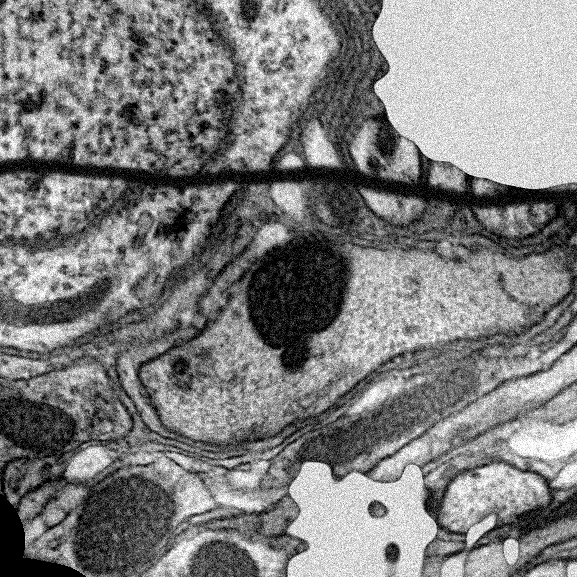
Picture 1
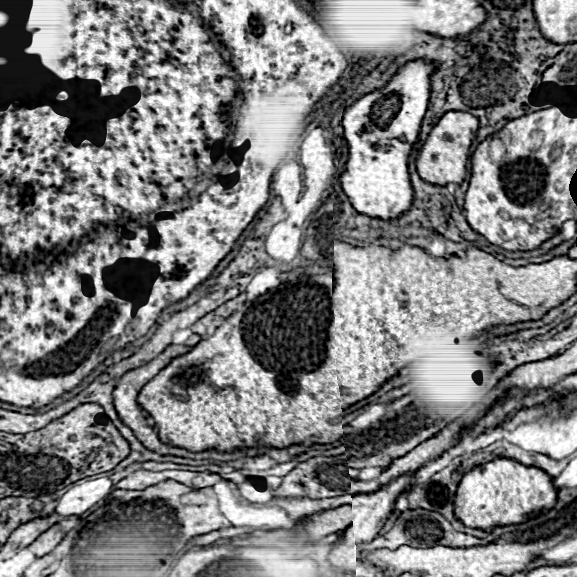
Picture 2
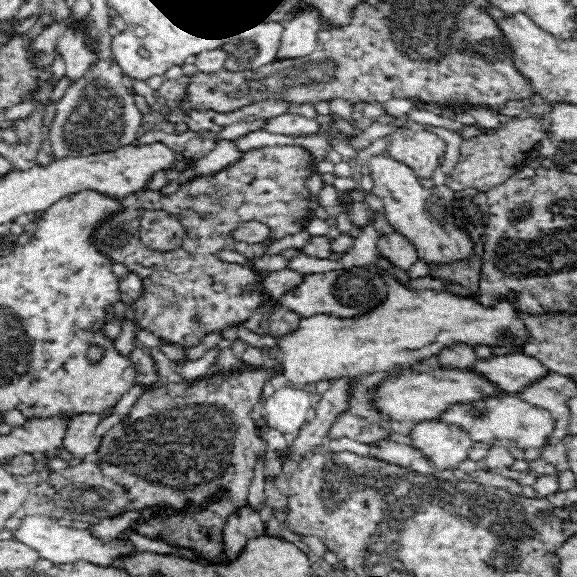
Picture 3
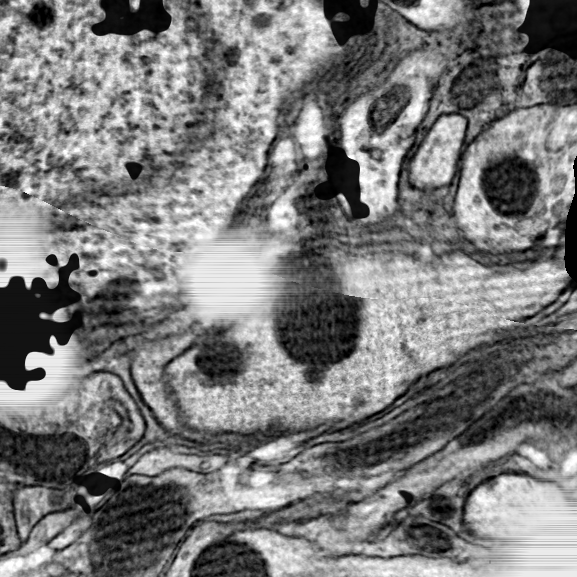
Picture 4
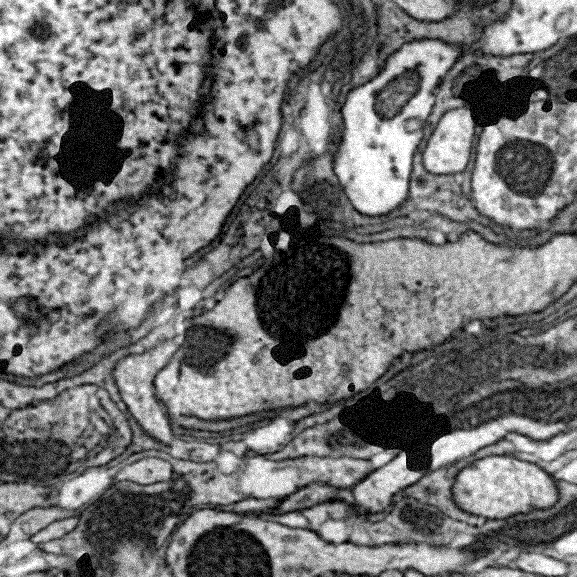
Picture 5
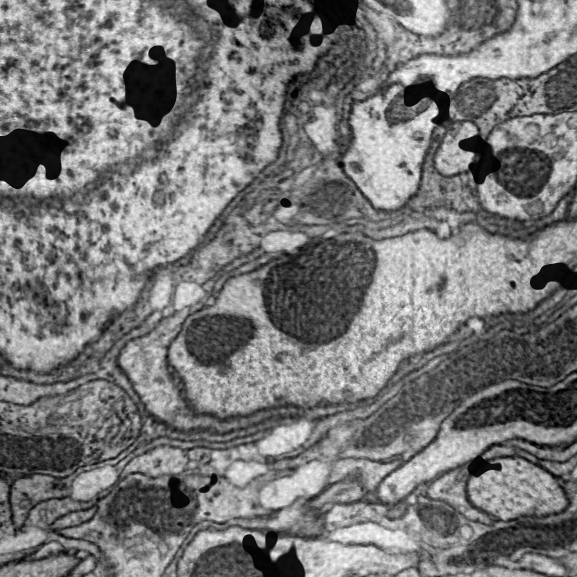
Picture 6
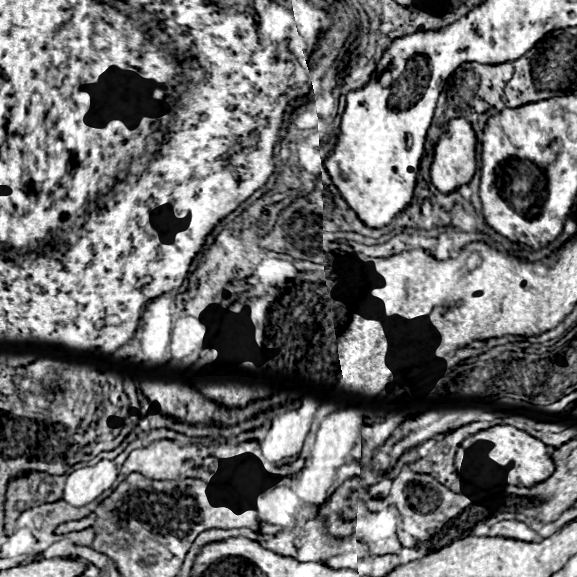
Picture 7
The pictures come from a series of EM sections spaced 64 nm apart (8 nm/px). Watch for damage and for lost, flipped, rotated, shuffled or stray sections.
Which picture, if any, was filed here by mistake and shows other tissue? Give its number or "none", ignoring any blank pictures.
3

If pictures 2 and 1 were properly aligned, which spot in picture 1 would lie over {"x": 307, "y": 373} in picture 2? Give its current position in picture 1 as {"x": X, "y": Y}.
{"x": 319, "y": 331}

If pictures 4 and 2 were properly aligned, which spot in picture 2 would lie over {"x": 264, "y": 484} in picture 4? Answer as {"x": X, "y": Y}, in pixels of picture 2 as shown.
{"x": 267, "y": 499}

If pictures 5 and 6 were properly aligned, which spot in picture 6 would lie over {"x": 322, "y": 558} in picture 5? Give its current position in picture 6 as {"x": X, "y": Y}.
{"x": 338, "y": 563}

